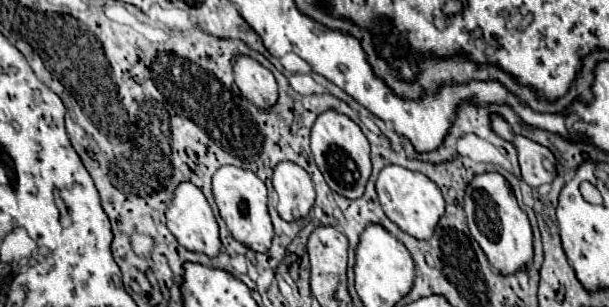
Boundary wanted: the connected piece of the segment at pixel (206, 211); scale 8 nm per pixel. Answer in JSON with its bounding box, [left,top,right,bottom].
[165,182,221,256]

